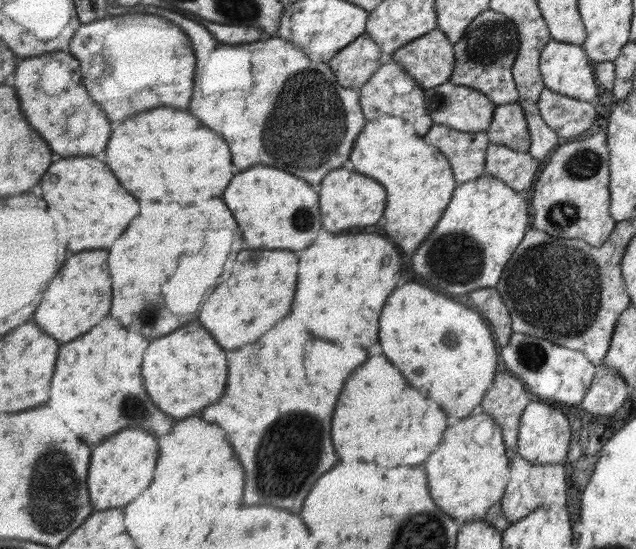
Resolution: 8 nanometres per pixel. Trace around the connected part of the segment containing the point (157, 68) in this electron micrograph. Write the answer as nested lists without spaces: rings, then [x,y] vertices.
[[[109,16],[82,24],[69,52],[81,61],[83,84],[91,98],[103,104],[101,108],[113,122],[155,106],[189,108],[193,99],[197,55],[191,37],[163,16]]]

